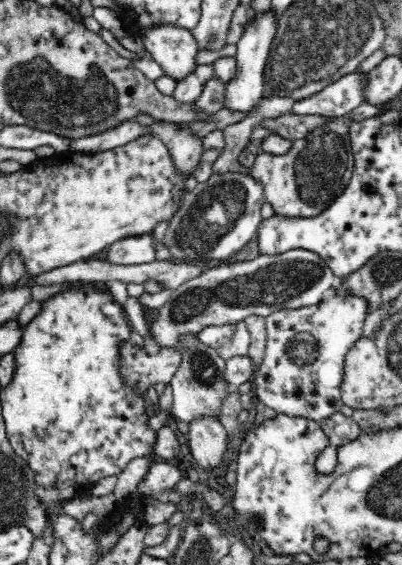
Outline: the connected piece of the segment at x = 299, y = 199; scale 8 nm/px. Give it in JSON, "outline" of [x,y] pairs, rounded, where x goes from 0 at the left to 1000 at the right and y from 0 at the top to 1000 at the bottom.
{"outline":[[[823,209],[764,242],[711,251],[711,262],[689,273],[649,269],[619,310],[654,333],[659,358],[679,365],[679,377],[704,386],[784,384],[808,373],[843,349],[873,317],[881,278],[868,246],[871,218]]]}

